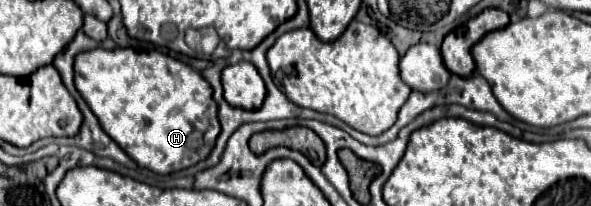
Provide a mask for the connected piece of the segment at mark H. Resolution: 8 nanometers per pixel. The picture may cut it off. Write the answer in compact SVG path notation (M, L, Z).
M120 47L112 50L96 48L76 56L76 88L98 116L104 132L120 144L120 148L142 168L156 174L170 174L206 160L220 134L220 122L216 116L216 102L212 98L212 86L206 78L188 64L162 54L158 50L142 50Z

